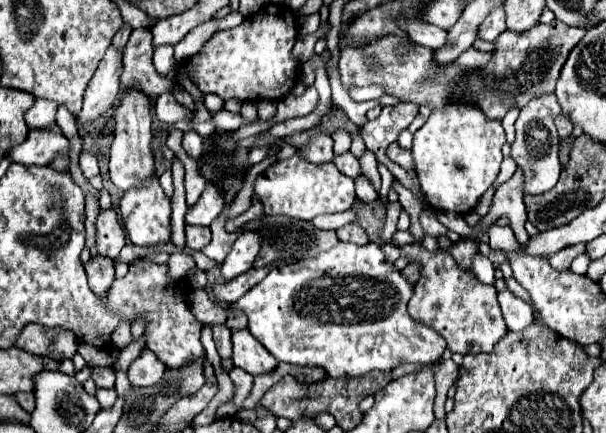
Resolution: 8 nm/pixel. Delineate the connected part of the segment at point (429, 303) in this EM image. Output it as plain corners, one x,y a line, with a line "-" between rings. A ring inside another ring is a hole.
415,242
401,246
401,256
407,258
409,264
421,264
421,278
417,280
415,294
409,300
409,316
441,334
451,352
491,352
495,342
507,334
497,302
497,290
479,282
469,270
461,268
447,250
429,252

